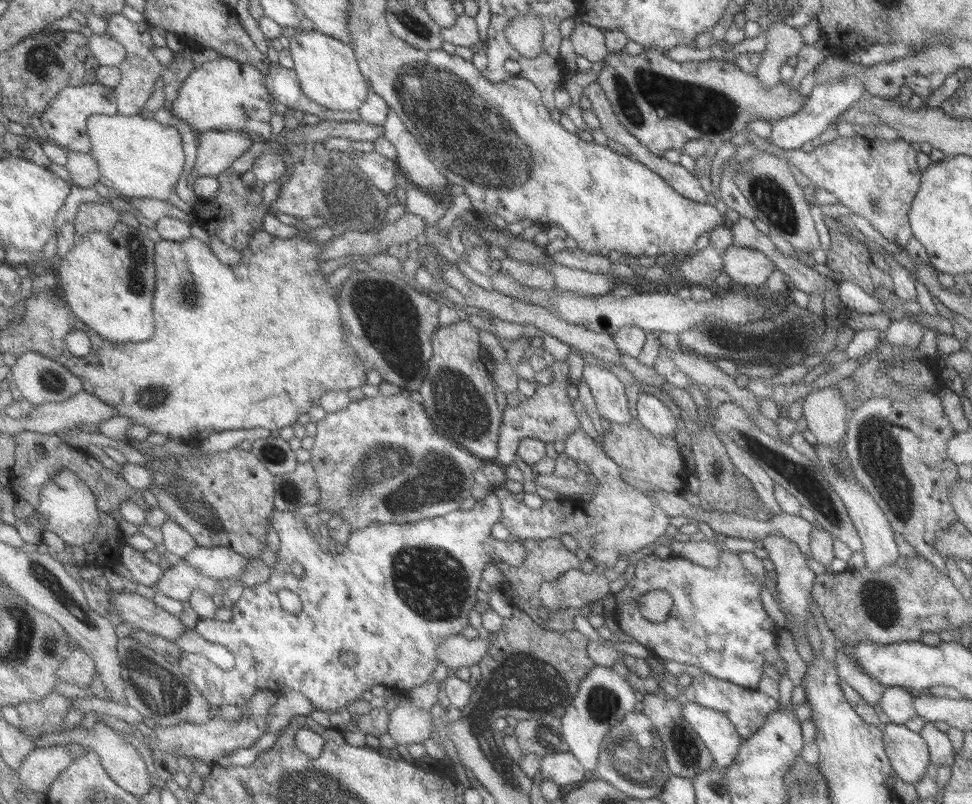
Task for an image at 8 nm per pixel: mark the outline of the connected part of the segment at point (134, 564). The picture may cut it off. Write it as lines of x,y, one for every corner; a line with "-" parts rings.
124,545
120,550
121,563
132,574
133,581
136,584
144,584
145,586
157,585
163,577
165,570
160,565
153,564
145,558
144,552
139,552
131,546

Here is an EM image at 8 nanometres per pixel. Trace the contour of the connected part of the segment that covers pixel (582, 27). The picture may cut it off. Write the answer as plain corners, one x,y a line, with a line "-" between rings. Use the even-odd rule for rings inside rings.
580,23
575,25
568,36
573,52
576,56
583,56
595,67
600,65
608,50
604,45
602,29
589,24

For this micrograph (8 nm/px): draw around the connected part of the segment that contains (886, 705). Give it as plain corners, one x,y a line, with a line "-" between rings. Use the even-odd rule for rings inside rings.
887,687
883,690
878,705
890,723
903,725
907,720
916,717
912,697
913,695
902,688

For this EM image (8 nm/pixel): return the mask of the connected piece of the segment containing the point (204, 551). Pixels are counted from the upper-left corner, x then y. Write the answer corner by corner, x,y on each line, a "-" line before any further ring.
197,546
186,558
182,558
182,561
196,567
201,574
219,581
224,578
241,578
245,566
249,563
249,559
243,555
221,546

